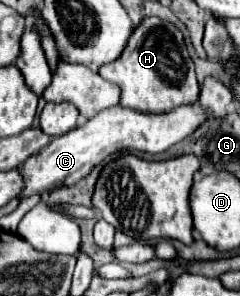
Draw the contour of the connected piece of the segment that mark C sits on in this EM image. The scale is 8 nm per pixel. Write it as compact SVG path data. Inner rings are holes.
M199 103L183 105L173 109L171 113L139 113L135 109L127 109L115 105L111 109L103 109L99 115L75 127L73 131L55 137L45 145L37 155L29 157L23 165L19 165L19 173L25 179L23 197L33 193L41 193L47 189L55 189L61 185L73 185L83 179L95 165L105 163L107 157L113 157L119 151L133 149L133 151L147 151L147 153L161 153L171 145L179 143L187 135L191 135L203 121L211 115Z

